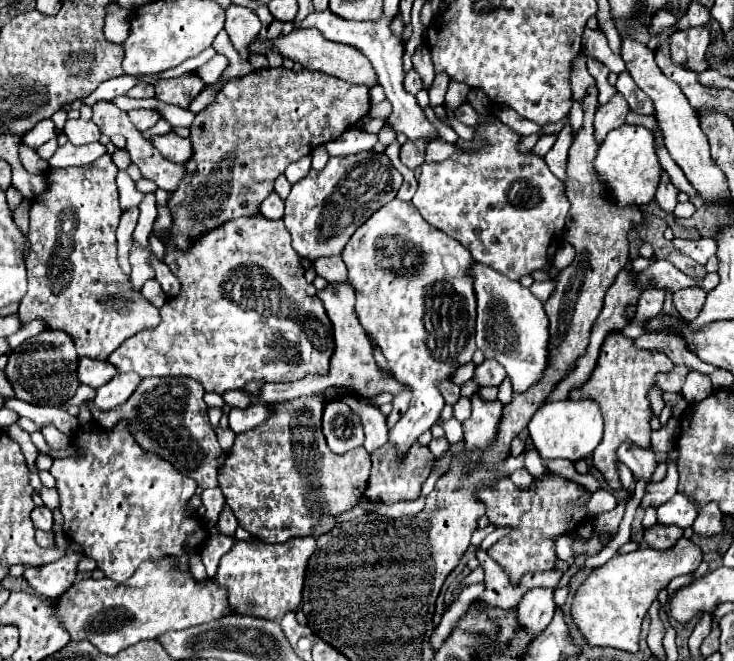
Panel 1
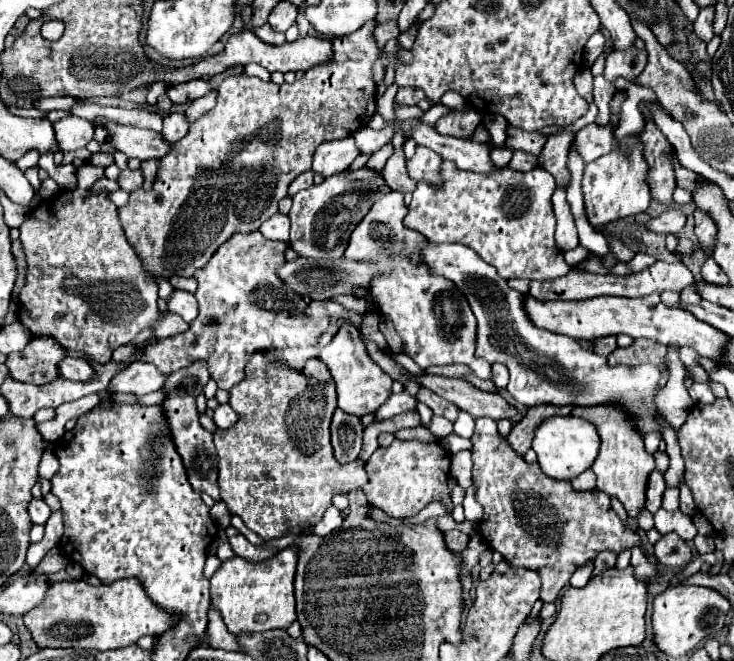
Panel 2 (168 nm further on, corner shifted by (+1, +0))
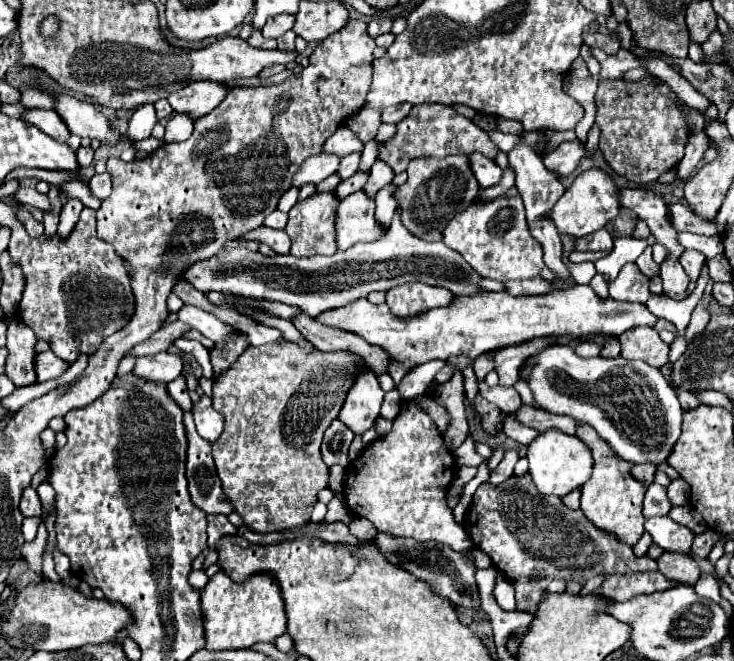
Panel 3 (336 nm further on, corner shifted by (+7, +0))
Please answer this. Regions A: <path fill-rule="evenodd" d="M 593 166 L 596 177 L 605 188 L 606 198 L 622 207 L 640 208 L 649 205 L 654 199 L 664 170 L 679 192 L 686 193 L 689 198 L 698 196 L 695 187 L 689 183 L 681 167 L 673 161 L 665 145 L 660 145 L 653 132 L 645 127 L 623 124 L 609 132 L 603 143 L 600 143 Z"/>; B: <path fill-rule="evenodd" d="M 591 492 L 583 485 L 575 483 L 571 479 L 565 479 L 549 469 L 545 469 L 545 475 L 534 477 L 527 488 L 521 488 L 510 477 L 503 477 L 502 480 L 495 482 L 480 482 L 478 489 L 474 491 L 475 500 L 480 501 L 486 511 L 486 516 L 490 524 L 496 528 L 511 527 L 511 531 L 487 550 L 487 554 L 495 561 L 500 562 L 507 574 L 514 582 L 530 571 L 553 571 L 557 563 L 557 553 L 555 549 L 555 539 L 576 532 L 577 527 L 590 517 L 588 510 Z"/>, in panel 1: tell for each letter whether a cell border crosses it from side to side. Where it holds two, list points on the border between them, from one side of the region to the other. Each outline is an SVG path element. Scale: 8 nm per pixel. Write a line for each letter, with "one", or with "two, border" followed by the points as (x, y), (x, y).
A: two, border (654, 138), (652, 145), (662, 170)
B: one

